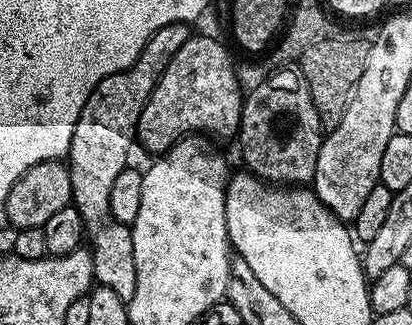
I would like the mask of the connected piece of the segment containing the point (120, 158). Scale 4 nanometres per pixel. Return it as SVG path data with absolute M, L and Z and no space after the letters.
M172 23L163 25L163 29L156 31L143 45L143 53L127 69L113 71L111 77L103 77L99 85L87 97L87 105L83 105L83 113L79 113L79 121L75 125L75 133L71 137L69 154L67 156L67 166L71 173L71 193L73 194L72 206L79 209L79 213L85 222L85 233L88 246L93 253L93 278L100 286L112 289L119 297L129 300L135 297L135 245L133 244L133 232L126 224L113 218L111 213L111 189L115 182L115 177L123 173L123 169L130 162L129 150L135 147L137 137L137 126L139 117L167 65L171 65L171 57L187 45L191 37L191 27L187 23Z

